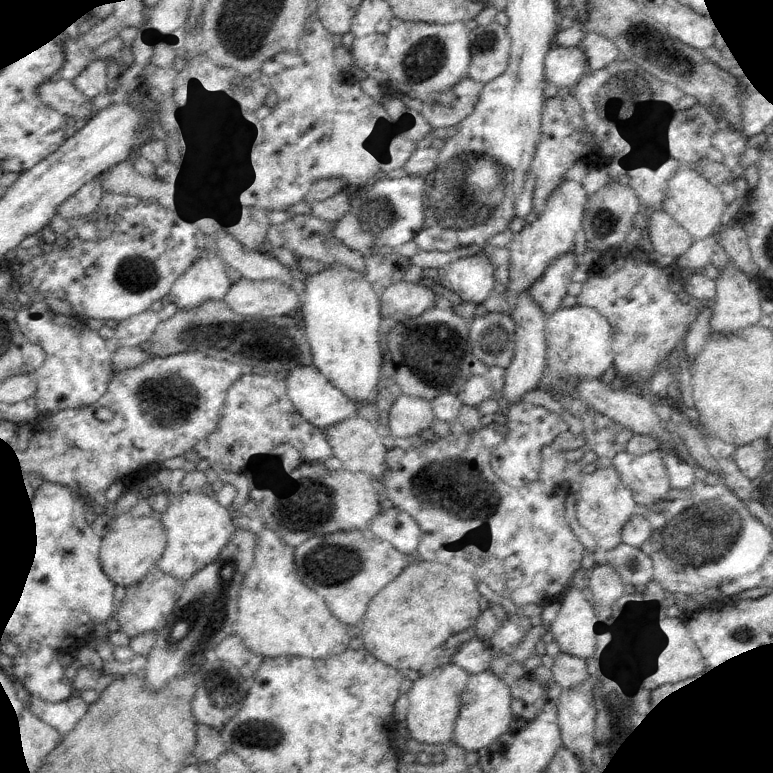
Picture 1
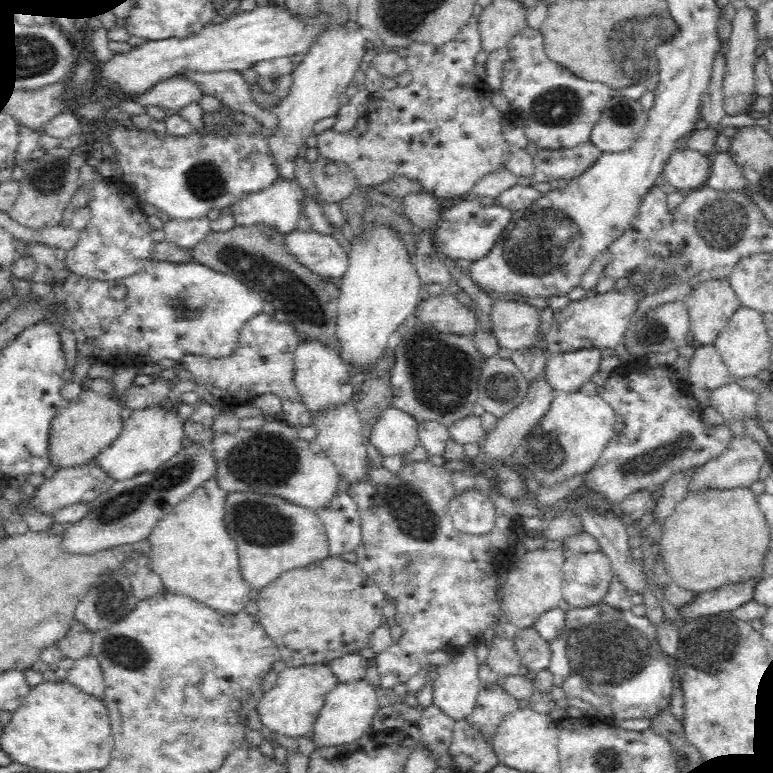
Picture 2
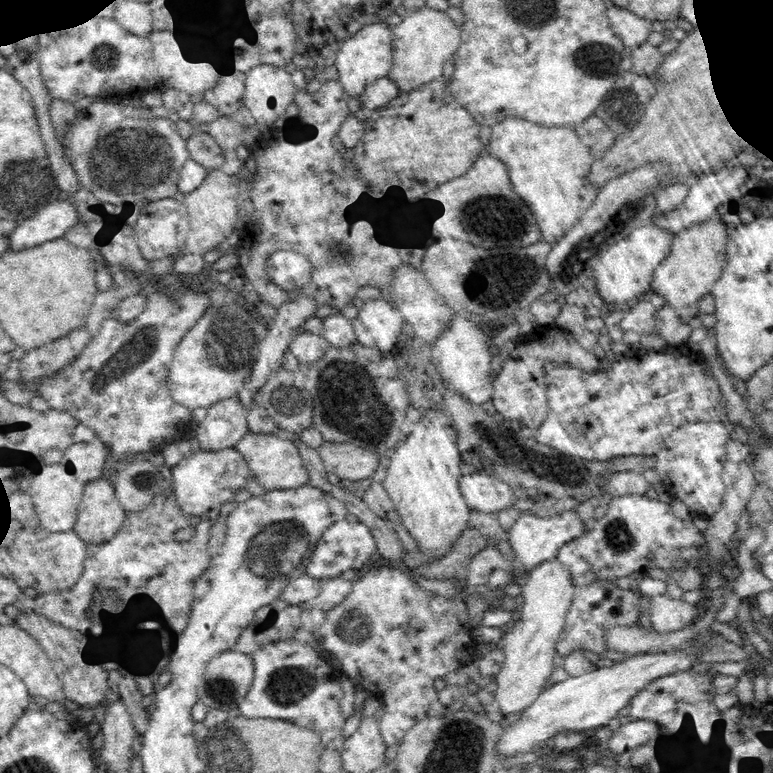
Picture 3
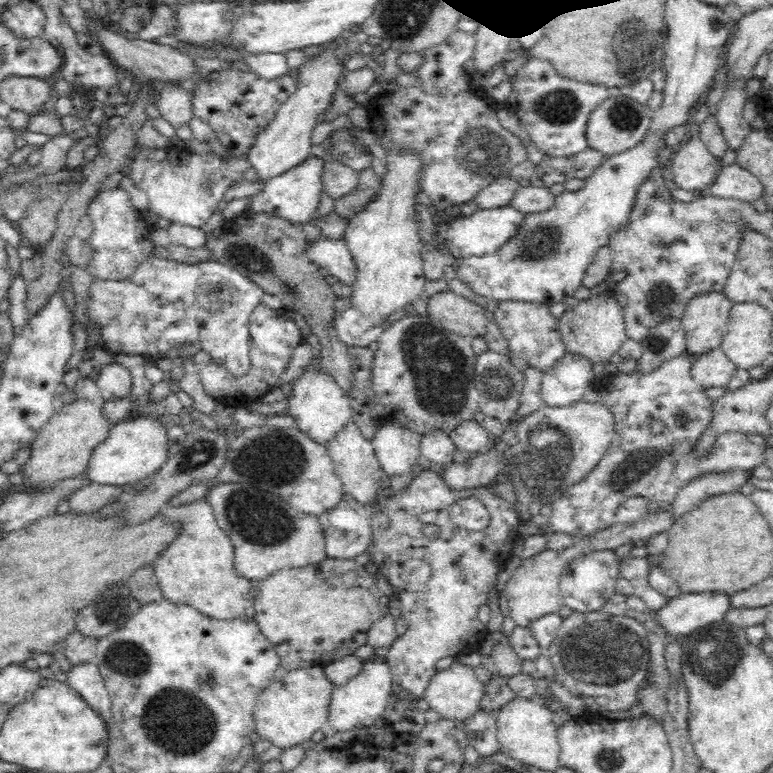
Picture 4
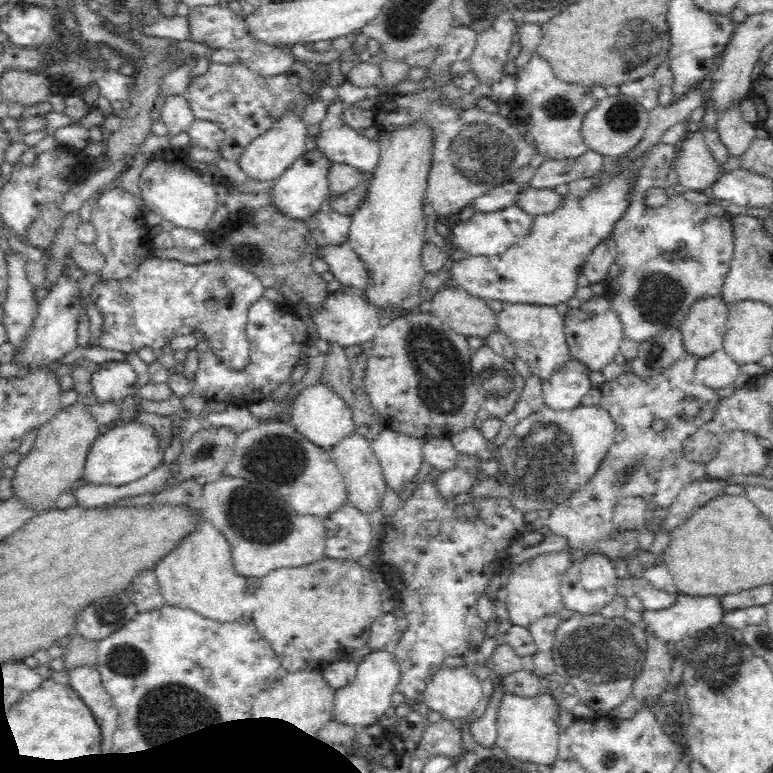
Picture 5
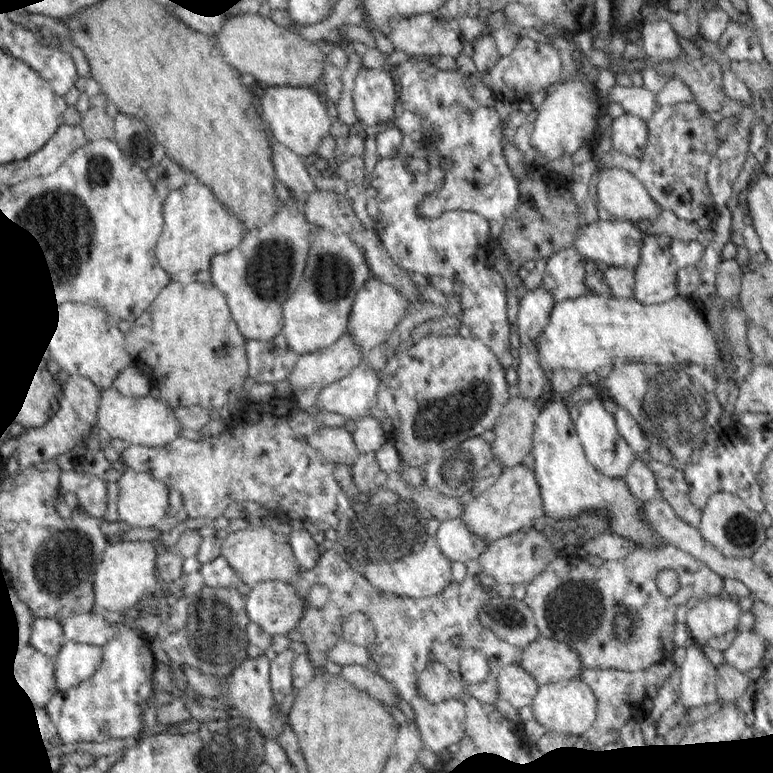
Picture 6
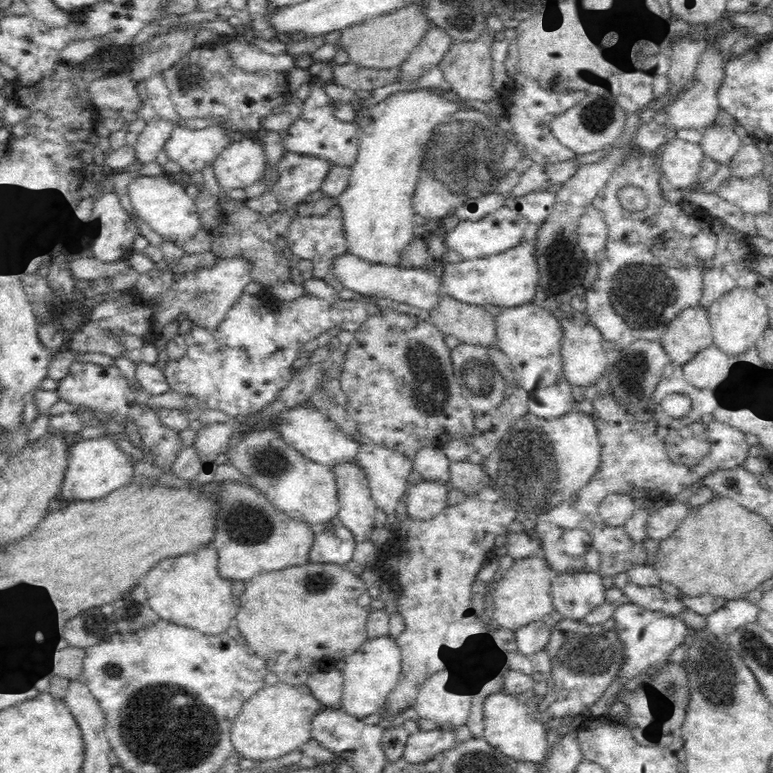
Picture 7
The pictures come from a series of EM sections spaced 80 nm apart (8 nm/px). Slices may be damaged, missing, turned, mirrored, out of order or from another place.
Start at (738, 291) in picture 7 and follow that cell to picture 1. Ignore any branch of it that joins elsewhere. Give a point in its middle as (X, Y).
(698, 206)

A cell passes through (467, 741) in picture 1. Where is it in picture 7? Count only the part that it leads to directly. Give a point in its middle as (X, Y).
(370, 674)

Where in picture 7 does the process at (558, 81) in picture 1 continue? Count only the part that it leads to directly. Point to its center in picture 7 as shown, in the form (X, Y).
(680, 164)

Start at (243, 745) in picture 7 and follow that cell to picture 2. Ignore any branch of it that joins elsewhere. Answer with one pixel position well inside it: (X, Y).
(290, 707)

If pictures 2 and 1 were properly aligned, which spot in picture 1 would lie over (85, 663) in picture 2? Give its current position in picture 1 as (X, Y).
(228, 764)

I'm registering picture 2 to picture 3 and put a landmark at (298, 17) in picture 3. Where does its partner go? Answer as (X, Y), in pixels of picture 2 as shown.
(410, 759)

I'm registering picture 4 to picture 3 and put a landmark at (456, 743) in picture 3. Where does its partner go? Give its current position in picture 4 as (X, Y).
(405, 16)

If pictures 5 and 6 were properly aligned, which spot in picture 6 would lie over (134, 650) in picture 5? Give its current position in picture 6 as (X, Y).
(113, 178)

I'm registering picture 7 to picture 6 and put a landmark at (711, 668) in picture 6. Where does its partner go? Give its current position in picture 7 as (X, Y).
(728, 174)

